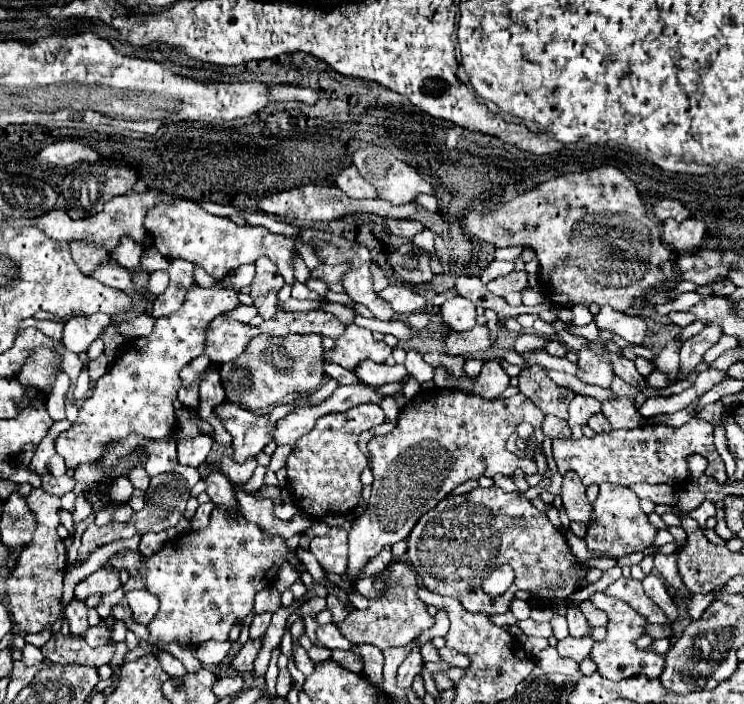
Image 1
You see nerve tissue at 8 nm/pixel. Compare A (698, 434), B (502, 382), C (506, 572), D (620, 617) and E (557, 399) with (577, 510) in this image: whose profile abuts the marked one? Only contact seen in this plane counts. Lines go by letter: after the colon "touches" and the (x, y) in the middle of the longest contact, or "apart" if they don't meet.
A: touches (576, 474)
B: apart
C: apart
D: apart
E: apart

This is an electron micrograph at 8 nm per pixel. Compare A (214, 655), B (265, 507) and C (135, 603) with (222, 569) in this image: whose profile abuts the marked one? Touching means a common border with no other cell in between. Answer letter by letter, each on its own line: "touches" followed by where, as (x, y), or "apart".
A: touches (209, 640)
B: touches (261, 526)
C: touches (159, 604)

